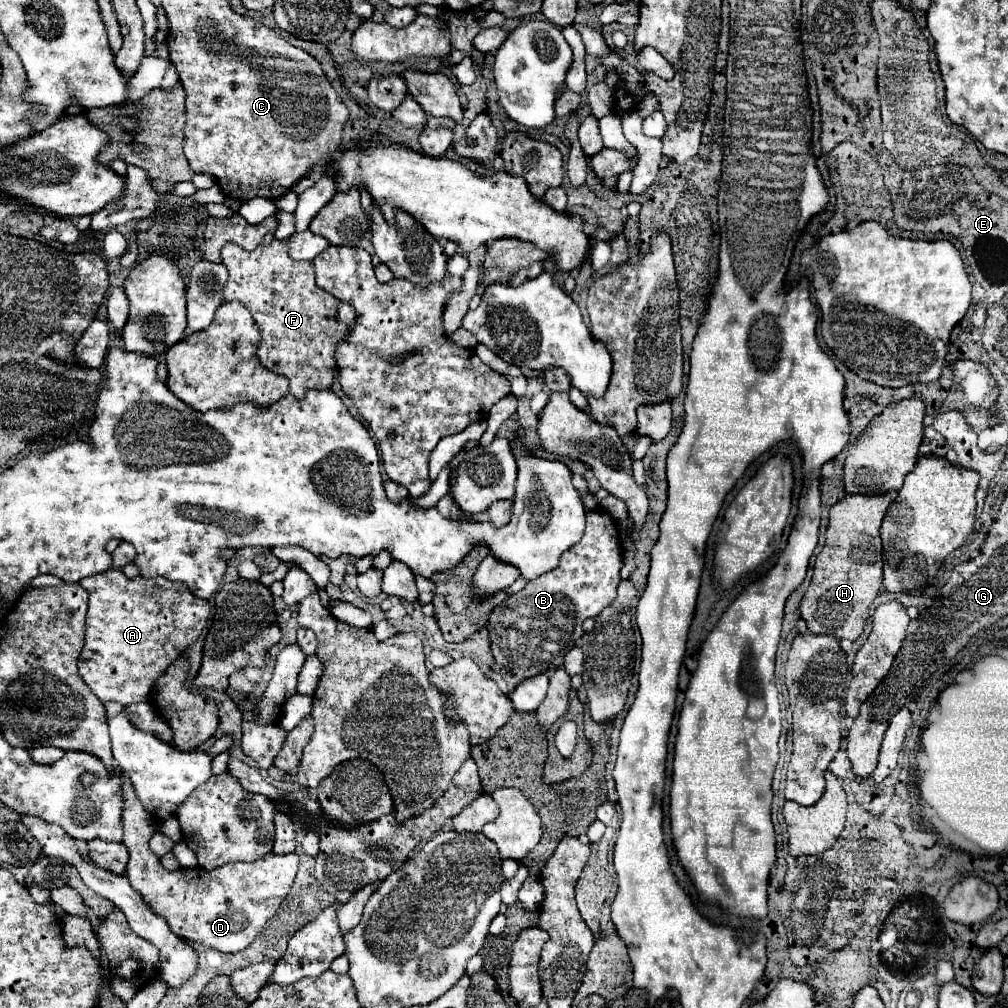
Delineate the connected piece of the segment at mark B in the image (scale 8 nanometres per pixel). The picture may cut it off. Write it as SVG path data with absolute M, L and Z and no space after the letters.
M605 510L587 512L583 538L563 552L559 566L527 582L521 592L507 596L489 614L487 630L495 662L519 682L563 666L565 654L583 636L583 620L601 614L615 600L621 566L617 524Z

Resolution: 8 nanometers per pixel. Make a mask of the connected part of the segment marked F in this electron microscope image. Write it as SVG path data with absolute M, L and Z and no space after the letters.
M273 240L269 246L259 246L253 252L247 252L235 244L229 244L229 246L223 246L221 258L229 270L225 300L243 302L243 306L251 312L253 320L261 328L263 340L257 350L259 362L267 370L275 374L283 374L289 380L289 392L295 398L303 398L305 392L311 388L331 388L337 374L335 350L339 346L339 340L345 340L349 336L349 330L355 324L355 310L351 310L351 306L345 304L343 300L335 300L331 294L321 290L315 284L313 264L291 260L287 256L283 240Z

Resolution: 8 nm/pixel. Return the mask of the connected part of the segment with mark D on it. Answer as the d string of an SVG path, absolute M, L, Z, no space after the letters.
M123 774L123 794L125 794L125 838L123 844L129 848L129 864L125 876L131 886L141 894L141 898L151 906L151 910L163 916L169 928L191 942L199 942L207 948L215 948L219 952L241 952L245 950L263 930L263 926L277 914L281 902L287 898L289 888L295 880L299 856L293 854L265 854L257 862L245 864L235 862L215 870L203 868L187 868L169 872L161 866L159 858L151 854L147 842L155 832L155 822L143 810L141 802L135 798L135 790L131 790L131 782L127 774Z

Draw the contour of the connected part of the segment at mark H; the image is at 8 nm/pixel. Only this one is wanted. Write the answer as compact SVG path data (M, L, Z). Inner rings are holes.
M897 492L863 496L851 494L829 510L825 546L815 560L813 578L801 602L801 616L809 632L827 634L837 640L857 640L869 618L871 602L883 588L883 556L879 528L887 506Z

